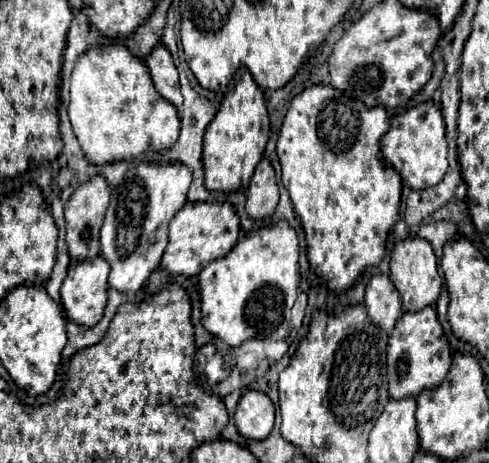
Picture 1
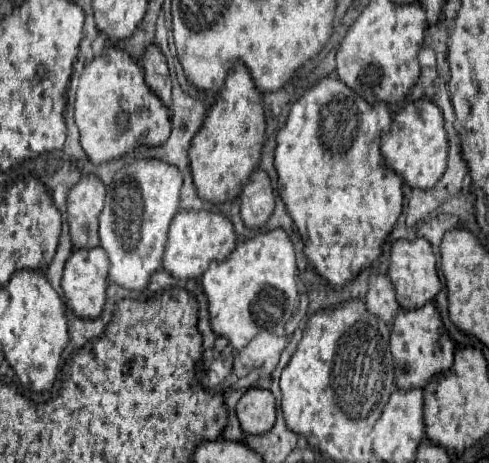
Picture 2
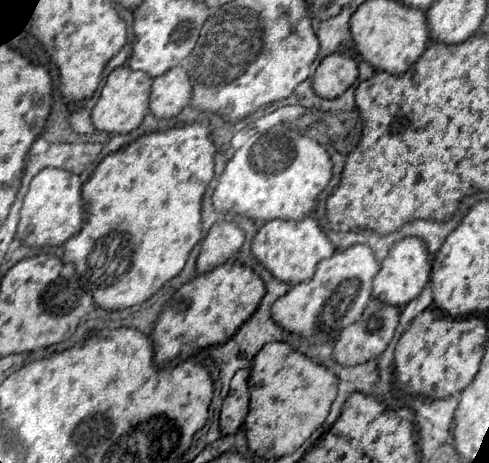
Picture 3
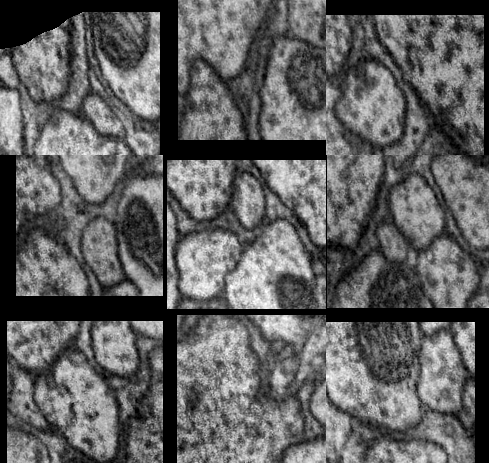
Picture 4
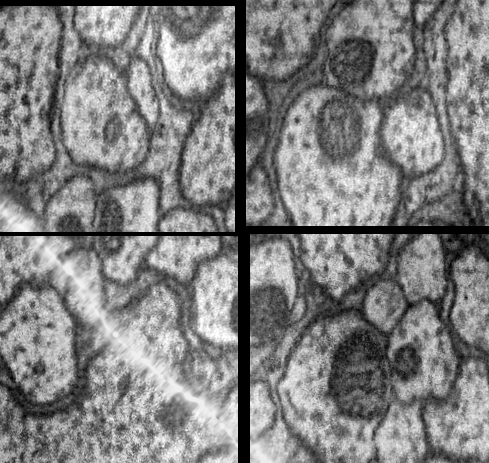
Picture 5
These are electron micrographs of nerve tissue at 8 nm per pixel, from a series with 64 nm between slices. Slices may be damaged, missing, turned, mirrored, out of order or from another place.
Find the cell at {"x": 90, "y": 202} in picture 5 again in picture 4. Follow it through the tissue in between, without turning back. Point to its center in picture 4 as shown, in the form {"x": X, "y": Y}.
{"x": 99, "y": 242}

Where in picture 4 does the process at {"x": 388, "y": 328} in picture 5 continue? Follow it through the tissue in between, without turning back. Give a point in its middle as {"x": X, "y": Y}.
{"x": 393, "y": 243}

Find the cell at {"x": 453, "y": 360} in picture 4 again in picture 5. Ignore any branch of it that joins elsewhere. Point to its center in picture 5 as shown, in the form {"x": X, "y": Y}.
{"x": 402, "y": 444}

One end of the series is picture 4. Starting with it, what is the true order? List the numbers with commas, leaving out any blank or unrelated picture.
4, 2, 1, 3, 5

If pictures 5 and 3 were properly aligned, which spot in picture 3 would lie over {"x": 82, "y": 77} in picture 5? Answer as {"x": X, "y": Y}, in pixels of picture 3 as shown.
{"x": 281, "y": 442}

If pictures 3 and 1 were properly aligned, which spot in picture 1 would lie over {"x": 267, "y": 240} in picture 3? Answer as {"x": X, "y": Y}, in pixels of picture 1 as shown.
{"x": 226, "y": 228}

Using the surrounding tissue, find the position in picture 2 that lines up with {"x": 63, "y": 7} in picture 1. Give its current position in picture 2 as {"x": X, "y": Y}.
{"x": 75, "y": 17}

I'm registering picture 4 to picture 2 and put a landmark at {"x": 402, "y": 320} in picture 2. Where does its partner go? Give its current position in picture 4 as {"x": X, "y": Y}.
{"x": 423, "y": 261}

